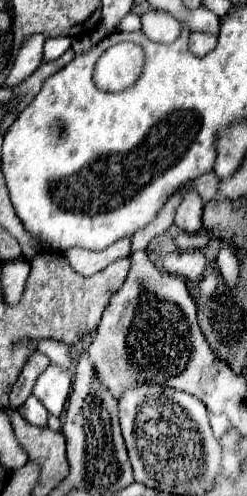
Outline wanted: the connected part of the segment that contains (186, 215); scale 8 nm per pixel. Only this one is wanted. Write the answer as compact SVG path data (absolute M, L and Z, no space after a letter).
M189 192L175 214L175 224L187 232L199 232L203 228L203 200L197 192Z

